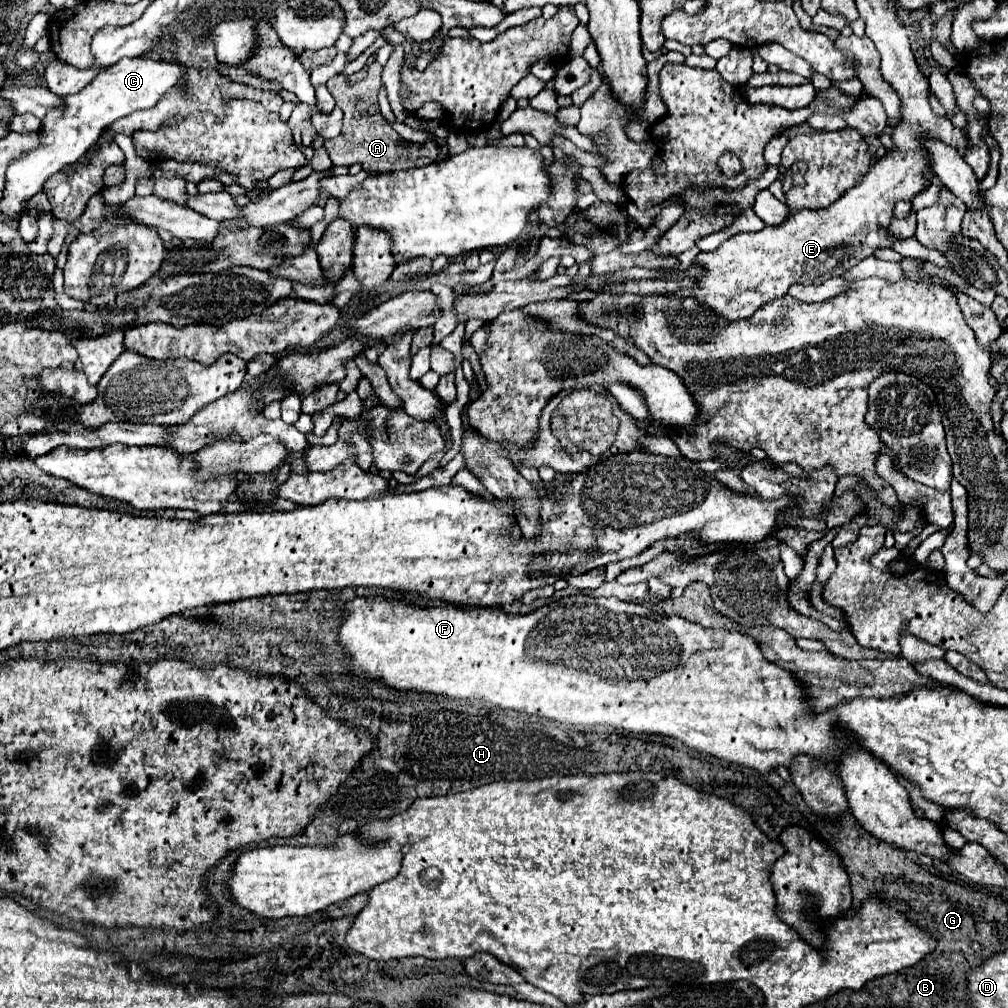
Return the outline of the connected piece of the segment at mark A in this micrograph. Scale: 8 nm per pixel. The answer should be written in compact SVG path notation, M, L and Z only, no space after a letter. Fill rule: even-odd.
M373 62L369 66L369 74L359 84L349 86L347 76L337 74L327 82L329 92L337 100L337 106L343 110L343 134L339 134L333 140L325 140L325 150L329 152L329 158L333 160L333 166L351 166L355 162L363 164L363 170L367 172L393 172L401 168L417 168L425 164L433 164L439 160L439 148L435 142L427 140L425 144L415 146L401 146L401 136L393 130L393 126L385 120L385 116L379 110L377 94L381 90L381 70L383 66Z

